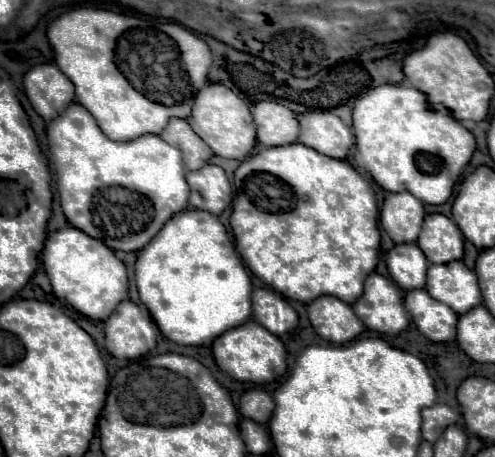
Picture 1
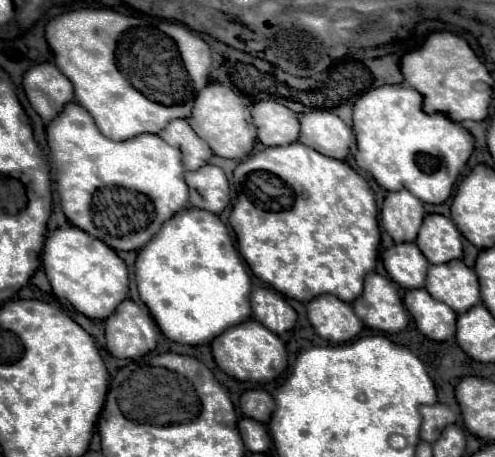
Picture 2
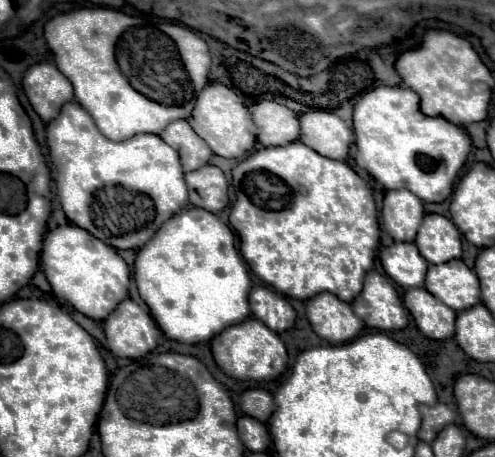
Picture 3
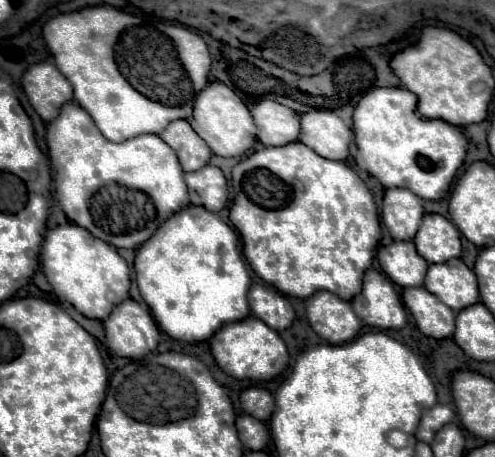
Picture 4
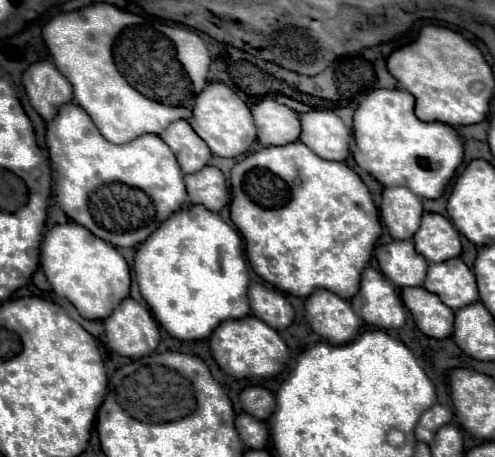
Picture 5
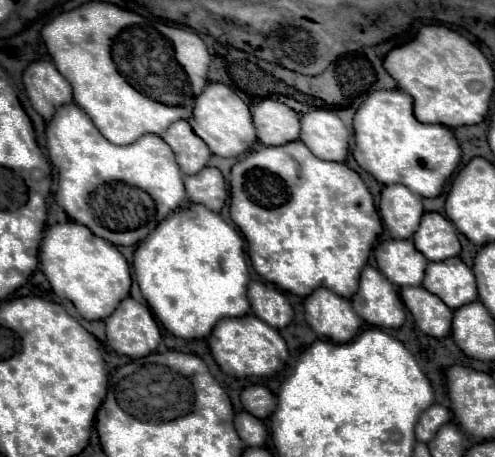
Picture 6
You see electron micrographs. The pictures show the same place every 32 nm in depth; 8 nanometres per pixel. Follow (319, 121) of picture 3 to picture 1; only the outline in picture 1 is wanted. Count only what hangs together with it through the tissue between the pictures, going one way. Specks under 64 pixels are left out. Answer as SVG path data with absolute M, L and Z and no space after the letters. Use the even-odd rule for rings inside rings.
M343 104L332 110L310 109L298 116L298 122L298 142L330 158L344 160L348 156L348 150L354 144L350 106Z

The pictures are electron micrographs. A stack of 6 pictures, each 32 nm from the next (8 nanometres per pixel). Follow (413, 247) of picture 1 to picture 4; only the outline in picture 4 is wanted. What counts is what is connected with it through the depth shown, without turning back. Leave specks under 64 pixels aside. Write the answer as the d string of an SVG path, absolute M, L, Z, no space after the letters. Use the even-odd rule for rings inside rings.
M392 242L378 250L378 262L382 270L402 288L422 286L428 270L428 262L416 252L412 242Z

